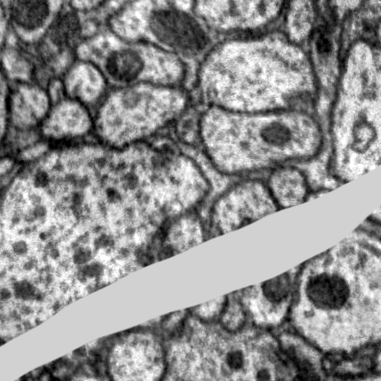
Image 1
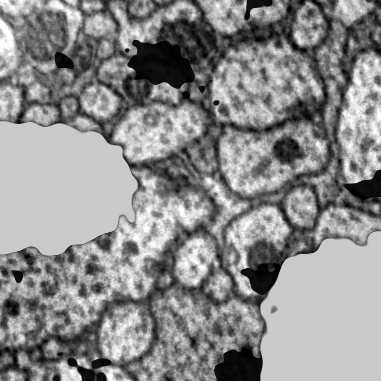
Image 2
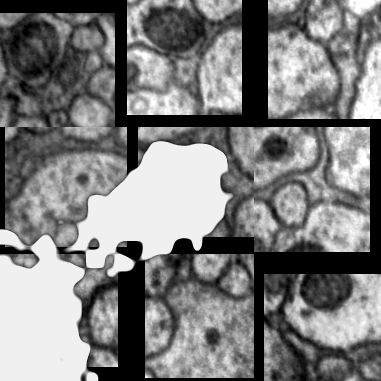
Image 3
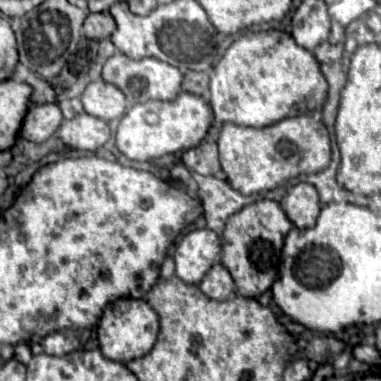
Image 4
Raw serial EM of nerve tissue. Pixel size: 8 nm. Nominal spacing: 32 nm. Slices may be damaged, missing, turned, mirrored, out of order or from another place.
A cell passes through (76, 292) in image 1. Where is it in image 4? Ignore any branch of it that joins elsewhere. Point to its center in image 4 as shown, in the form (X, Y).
(89, 232)

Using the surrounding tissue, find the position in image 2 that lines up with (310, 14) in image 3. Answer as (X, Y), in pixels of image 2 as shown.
(296, 22)

